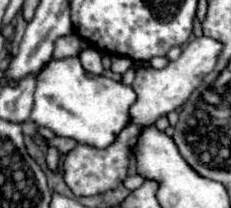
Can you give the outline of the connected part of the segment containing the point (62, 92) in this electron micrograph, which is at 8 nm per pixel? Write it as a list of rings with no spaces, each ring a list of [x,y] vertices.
[[[79,56],[59,60],[53,58],[37,74],[31,120],[37,126],[49,128],[55,136],[73,138],[77,144],[87,144],[93,148],[107,148],[117,140],[119,132],[129,126],[129,108],[135,104],[135,100],[137,94],[131,86],[123,84],[121,80],[87,72],[81,66]]]

